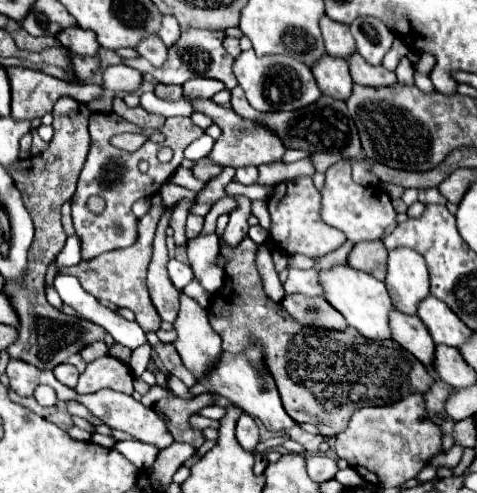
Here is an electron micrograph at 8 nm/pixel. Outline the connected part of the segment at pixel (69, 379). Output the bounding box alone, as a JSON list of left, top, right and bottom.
[54,364,78,388]

